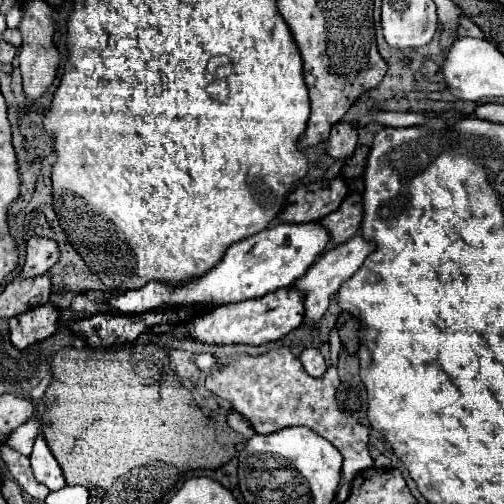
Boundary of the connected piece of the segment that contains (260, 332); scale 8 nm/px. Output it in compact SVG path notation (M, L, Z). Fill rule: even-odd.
M288 286L280 288L278 292L270 292L262 298L250 298L222 308L218 306L212 312L194 318L190 324L190 334L200 342L216 342L216 344L240 342L260 346L286 336L290 330L298 328L302 320L304 320L304 294L298 288Z

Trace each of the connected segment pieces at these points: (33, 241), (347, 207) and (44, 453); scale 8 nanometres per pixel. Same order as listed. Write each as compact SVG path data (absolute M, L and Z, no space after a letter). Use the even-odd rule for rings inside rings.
M34 236L28 240L26 248L26 262L22 268L22 278L34 278L48 272L60 256L60 248L56 240Z
M350 194L342 202L342 208L338 208L338 212L332 212L330 216L322 218L320 222L330 232L332 242L334 244L342 244L342 242L346 242L346 240L350 240L352 236L358 234L362 216L364 216L362 194Z
M42 434L36 436L34 450L30 454L30 462L32 462L32 470L34 470L36 480L46 484L50 490L60 490L60 488L66 486L62 468L56 462L56 458L52 456L50 446L48 446L48 442L46 442L46 438Z

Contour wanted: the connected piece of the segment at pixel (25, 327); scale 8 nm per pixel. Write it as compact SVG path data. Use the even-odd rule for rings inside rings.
M44 304L10 320L10 340L16 348L26 348L38 340L56 334L60 322L60 308L54 304Z

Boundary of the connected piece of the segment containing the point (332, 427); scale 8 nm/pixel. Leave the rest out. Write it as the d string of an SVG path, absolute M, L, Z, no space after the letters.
M286 346L272 348L260 356L244 354L234 358L234 362L218 362L218 368L206 376L206 388L218 398L228 400L234 412L244 416L256 434L272 434L288 426L306 426L326 438L344 458L344 482L352 482L358 472L372 468L374 460L368 454L368 428L352 416L346 416L336 404L338 386L340 378L336 368L328 368L326 378L312 378Z

